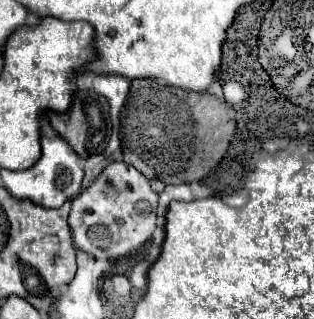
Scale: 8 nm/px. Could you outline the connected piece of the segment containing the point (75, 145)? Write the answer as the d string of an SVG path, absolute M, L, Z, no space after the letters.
M76 91L72 105L68 111L64 113L56 113L56 111L46 111L46 117L50 121L50 125L54 127L54 131L66 139L72 149L82 157L88 159L92 155L98 155L106 149L108 141L110 141L110 133L112 133L112 123L110 123L110 105L108 99L100 93L90 93L90 91Z

